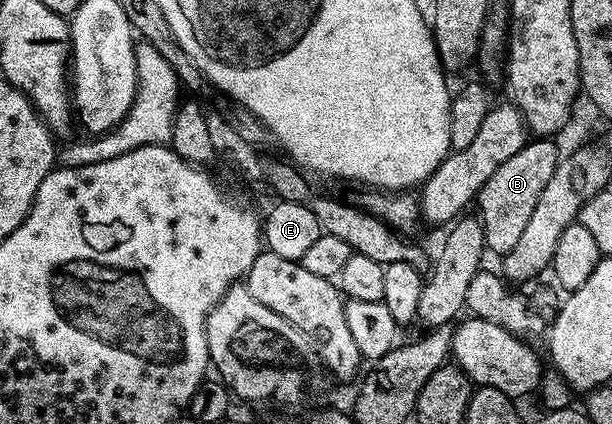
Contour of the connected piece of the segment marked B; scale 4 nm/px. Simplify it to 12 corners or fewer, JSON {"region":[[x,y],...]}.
{"region":[[530,140],[476,199],[486,249],[516,248],[560,153]]}

